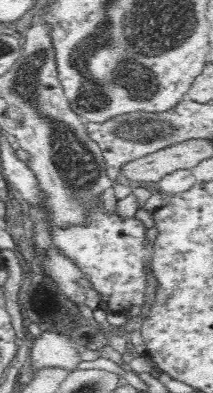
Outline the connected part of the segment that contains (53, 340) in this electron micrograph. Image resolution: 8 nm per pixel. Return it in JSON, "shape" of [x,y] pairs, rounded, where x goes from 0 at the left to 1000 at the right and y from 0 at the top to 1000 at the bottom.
{"shape":[[[197,847],[141,883],[136,924],[155,944],[197,934],[291,934],[343,947],[380,921],[352,893],[366,868],[282,847]]]}

